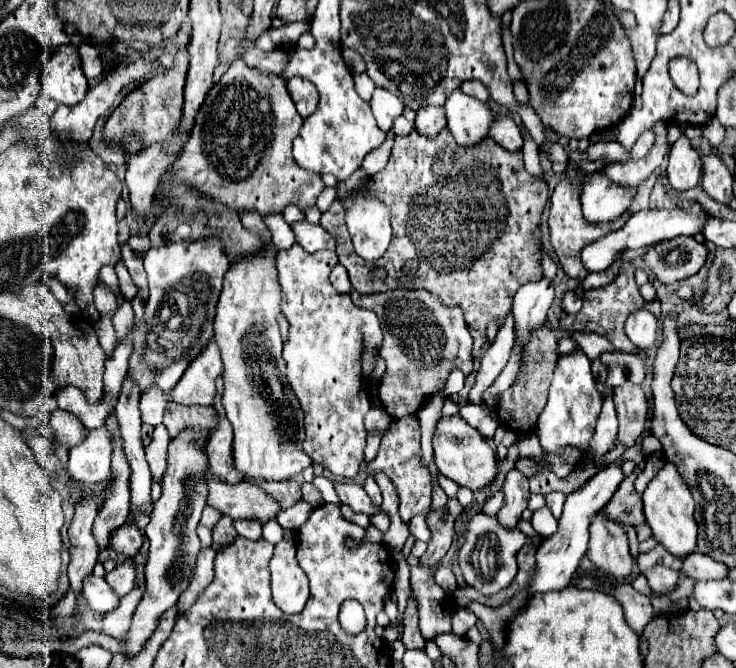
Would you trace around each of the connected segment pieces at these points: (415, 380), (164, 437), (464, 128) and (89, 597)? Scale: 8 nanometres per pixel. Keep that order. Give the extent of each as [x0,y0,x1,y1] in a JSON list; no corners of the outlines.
[[350,290,472,416],[145,424,170,484],[446,90,496,146],[82,576,120,614]]

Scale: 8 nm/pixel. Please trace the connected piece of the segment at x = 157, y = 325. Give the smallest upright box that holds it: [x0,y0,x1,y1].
[128,238,230,394]

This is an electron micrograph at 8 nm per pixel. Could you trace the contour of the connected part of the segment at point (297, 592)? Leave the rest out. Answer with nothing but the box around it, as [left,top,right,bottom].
[270,540,310,614]

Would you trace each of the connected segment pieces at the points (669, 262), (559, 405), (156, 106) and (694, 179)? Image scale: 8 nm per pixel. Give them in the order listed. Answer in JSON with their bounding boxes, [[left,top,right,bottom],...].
[[644,236,708,284],[536,350,602,452],[104,46,188,146],[668,136,700,192]]

